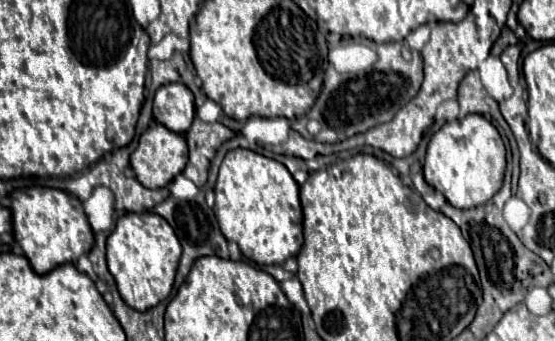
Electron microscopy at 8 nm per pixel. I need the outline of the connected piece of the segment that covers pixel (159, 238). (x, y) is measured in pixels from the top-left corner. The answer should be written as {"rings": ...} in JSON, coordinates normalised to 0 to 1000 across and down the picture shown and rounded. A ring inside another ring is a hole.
{"rings":[[[225,625],[214,636],[207,677],[193,695],[193,777],[211,824],[211,848],[229,894],[265,912],[294,883],[308,848],[326,760],[326,713],[312,666],[283,625]]]}

